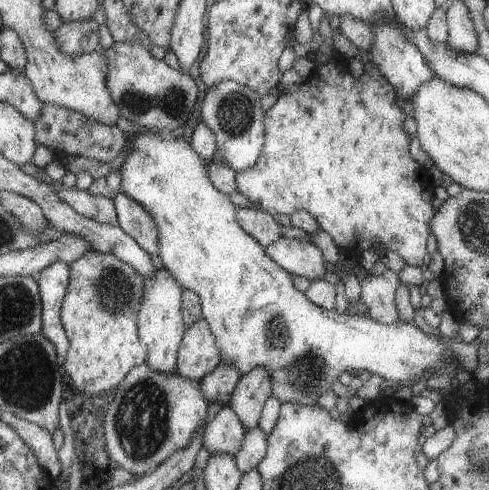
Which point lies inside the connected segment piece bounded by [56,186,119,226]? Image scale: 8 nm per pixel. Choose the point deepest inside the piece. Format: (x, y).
(101, 209)

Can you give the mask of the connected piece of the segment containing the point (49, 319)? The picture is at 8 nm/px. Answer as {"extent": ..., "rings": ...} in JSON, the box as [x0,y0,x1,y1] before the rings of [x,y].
{"extent":[38,261,71,356],"rings":[[[58,261],[44,268],[38,275],[43,303],[42,333],[56,345],[60,356],[66,356],[71,348],[70,338],[63,325],[63,300],[70,288],[71,265]]]}

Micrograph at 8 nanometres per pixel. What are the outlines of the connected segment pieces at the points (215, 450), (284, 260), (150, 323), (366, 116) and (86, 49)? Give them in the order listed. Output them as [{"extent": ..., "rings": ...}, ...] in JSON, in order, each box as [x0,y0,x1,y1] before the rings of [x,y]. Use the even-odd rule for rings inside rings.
[{"extent":[202,404,246,457],"rings":[[[226,404],[216,414],[216,418],[206,426],[202,446],[211,455],[226,452],[235,457],[236,452],[243,446],[246,432],[239,414],[229,404]]]},{"extent":[266,236,329,280],"rings":[[[281,236],[266,247],[266,252],[293,276],[320,280],[329,271],[320,248],[310,241]]]},{"extent":[139,268,188,373],"rings":[[[166,268],[157,269],[154,276],[146,278],[146,294],[139,310],[139,337],[150,352],[147,364],[156,372],[178,373],[179,347],[188,327],[183,319],[183,289],[175,274]]]},{"extent":[235,55,434,267],"rings":[[[334,55],[330,60],[315,64],[312,76],[302,82],[298,90],[290,93],[279,92],[276,102],[265,113],[264,116],[264,144],[260,150],[258,162],[252,168],[235,172],[236,184],[238,190],[248,198],[252,209],[267,211],[273,214],[292,214],[294,210],[306,210],[310,212],[320,225],[320,228],[333,237],[338,249],[344,249],[347,256],[352,259],[358,259],[364,250],[373,249],[378,254],[383,255],[388,251],[396,252],[405,260],[406,264],[415,267],[422,266],[422,258],[426,254],[426,240],[430,236],[430,220],[432,220],[432,191],[434,189],[431,181],[431,173],[429,168],[421,166],[414,160],[408,152],[408,144],[410,144],[410,136],[402,130],[402,120],[406,118],[406,114],[396,106],[396,92],[394,87],[378,72],[375,76],[362,74],[362,78],[354,78],[350,76],[350,72],[346,72],[340,62],[336,62],[341,56]]]},{"extent":[54,18,100,54],"rings":[[[94,18],[62,23],[54,31],[55,38],[67,54],[91,53],[100,47],[98,27]]]}]

